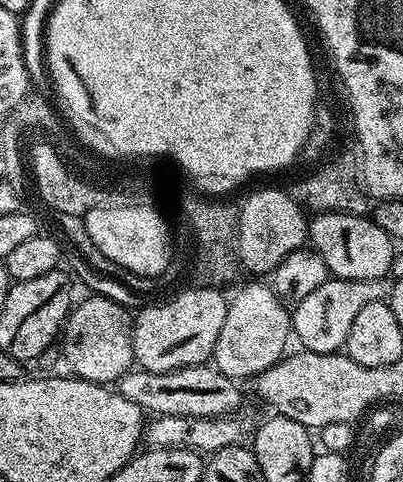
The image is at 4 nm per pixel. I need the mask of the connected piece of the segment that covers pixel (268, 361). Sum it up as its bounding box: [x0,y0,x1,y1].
[211,281,291,381]

